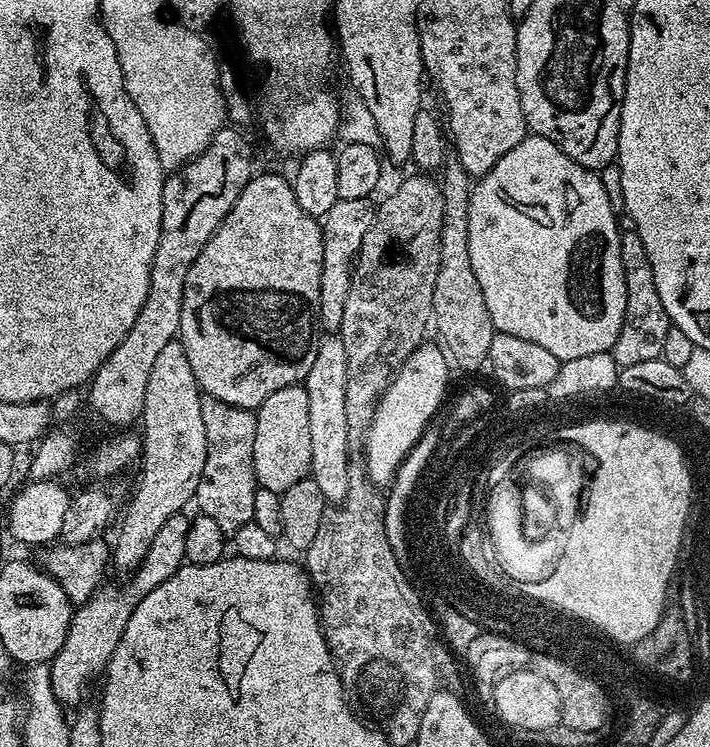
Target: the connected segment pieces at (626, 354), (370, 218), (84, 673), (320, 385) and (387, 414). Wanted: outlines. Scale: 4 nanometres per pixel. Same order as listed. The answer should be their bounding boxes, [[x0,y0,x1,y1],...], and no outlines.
[[611,232,672,369],[318,198,377,334],[50,512,190,706],[303,338,350,506],[362,342,450,485]]

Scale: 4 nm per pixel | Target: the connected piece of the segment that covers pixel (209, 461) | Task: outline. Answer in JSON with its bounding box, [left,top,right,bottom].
[194,396,258,534]

